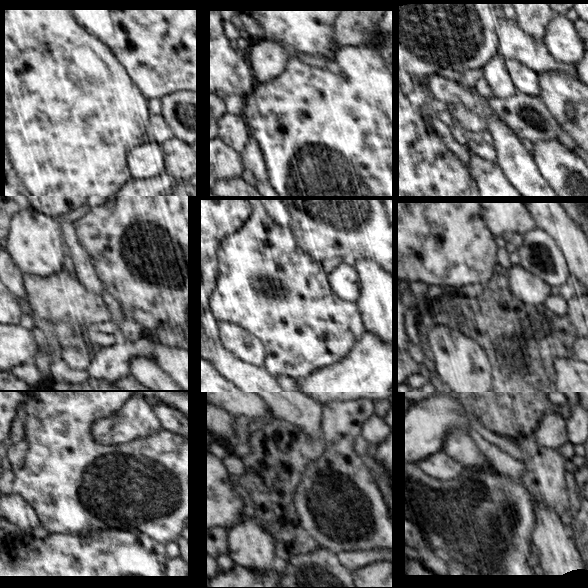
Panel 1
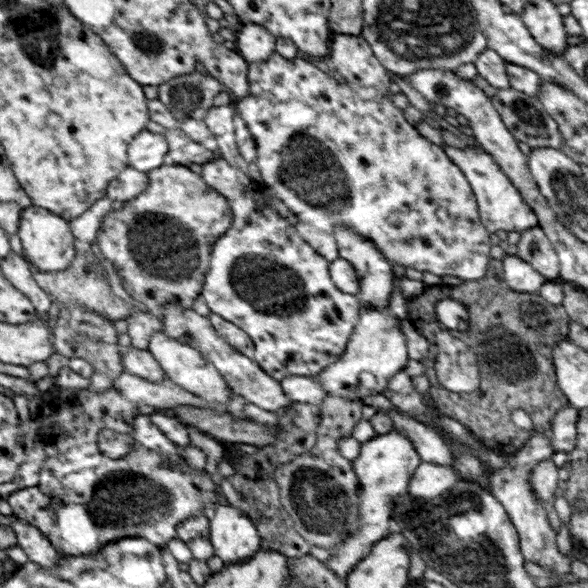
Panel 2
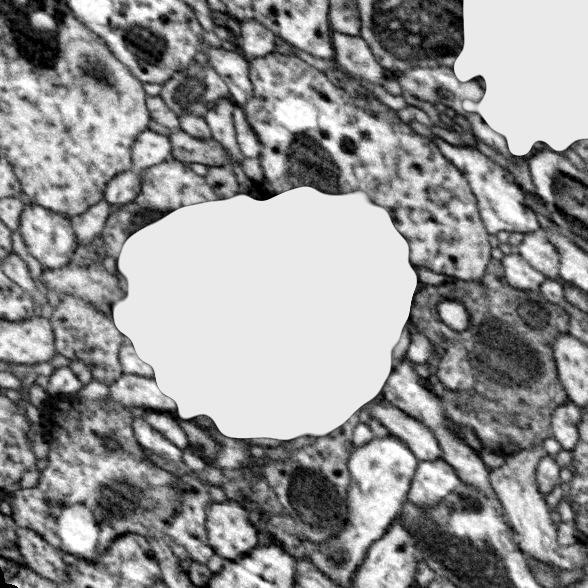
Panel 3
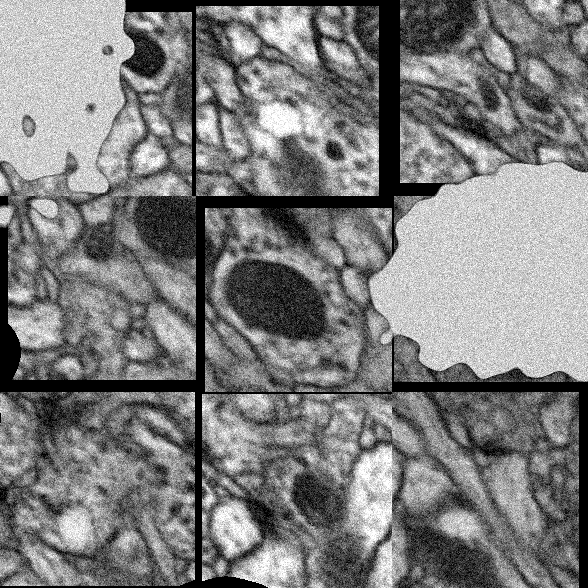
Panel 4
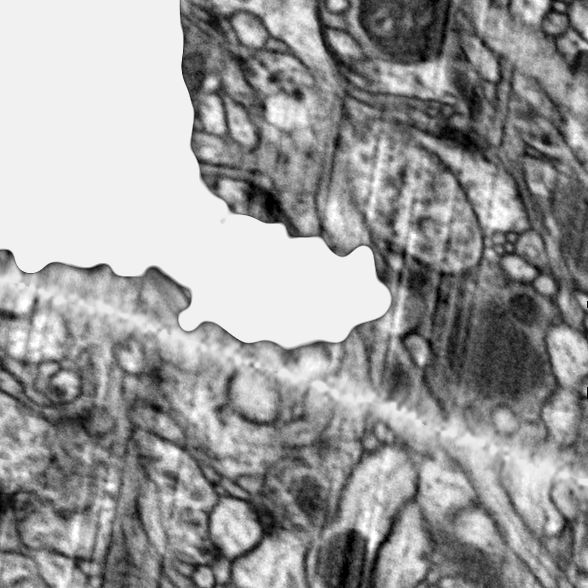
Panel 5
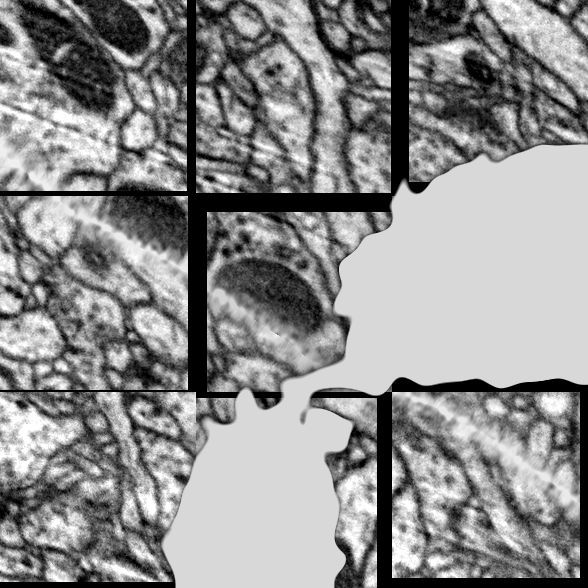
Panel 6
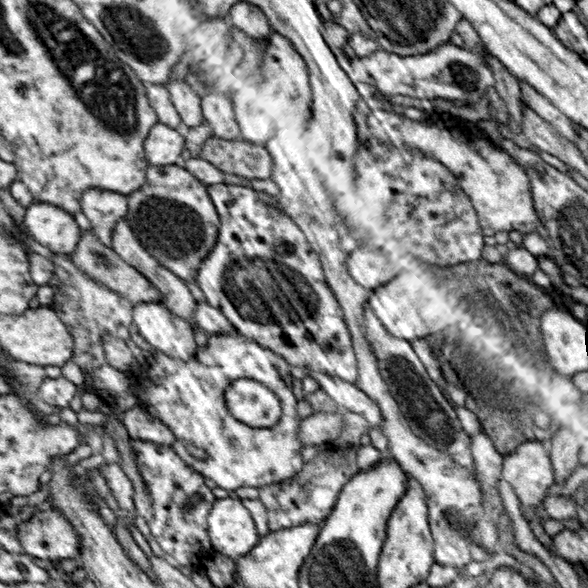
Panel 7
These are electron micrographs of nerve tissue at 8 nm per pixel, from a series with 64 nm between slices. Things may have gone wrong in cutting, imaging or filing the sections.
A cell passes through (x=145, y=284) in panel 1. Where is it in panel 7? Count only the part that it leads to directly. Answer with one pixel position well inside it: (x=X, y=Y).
(x=173, y=214)

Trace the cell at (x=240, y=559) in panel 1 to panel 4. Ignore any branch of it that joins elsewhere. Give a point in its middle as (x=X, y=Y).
(x=233, y=528)

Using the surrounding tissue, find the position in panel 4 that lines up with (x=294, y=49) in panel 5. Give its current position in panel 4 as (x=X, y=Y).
(x=288, y=56)

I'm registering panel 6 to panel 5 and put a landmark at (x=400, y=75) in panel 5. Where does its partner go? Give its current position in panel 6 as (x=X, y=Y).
(x=416, y=58)

